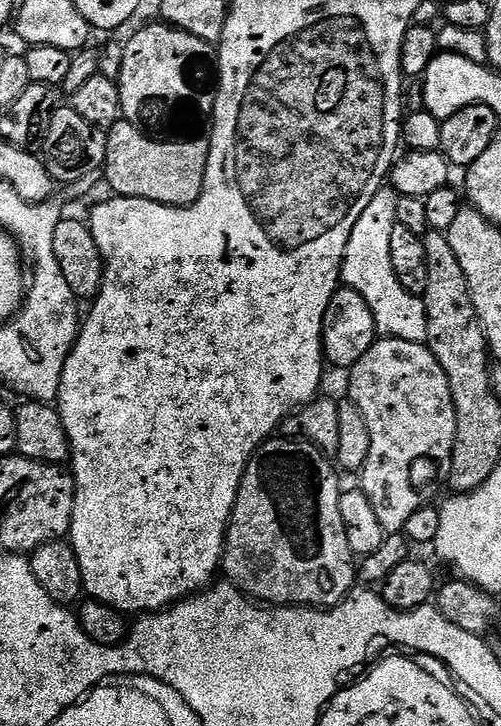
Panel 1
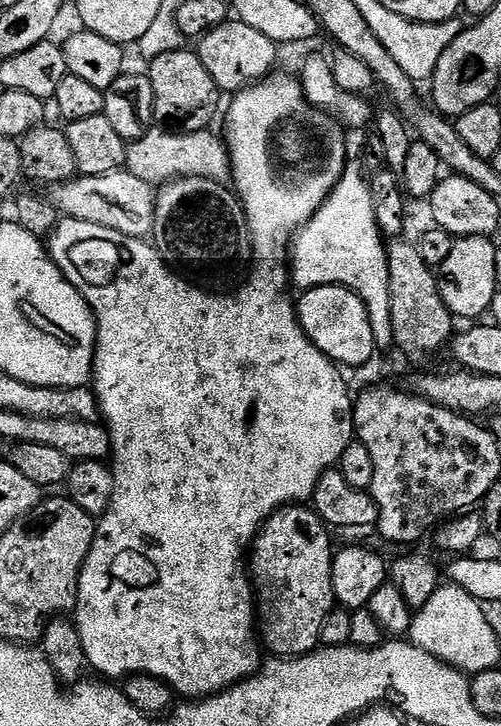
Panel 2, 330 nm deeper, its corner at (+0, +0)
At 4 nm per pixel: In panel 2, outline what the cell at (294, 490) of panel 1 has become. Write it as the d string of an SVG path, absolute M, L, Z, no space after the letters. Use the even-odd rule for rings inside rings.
M285 506L277 508L264 521L250 545L254 612L258 617L263 647L268 647L273 657L306 656L315 652L320 644L322 622L326 622L326 614L330 614L334 606L334 547L328 535L329 529L311 507Z

